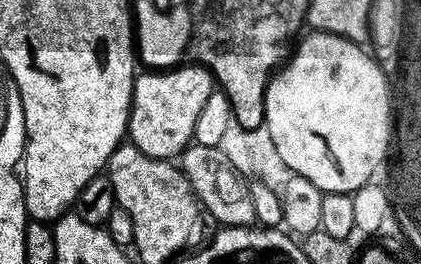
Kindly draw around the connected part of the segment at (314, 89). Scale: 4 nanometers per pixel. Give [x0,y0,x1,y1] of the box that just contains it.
[265,31,392,194]

